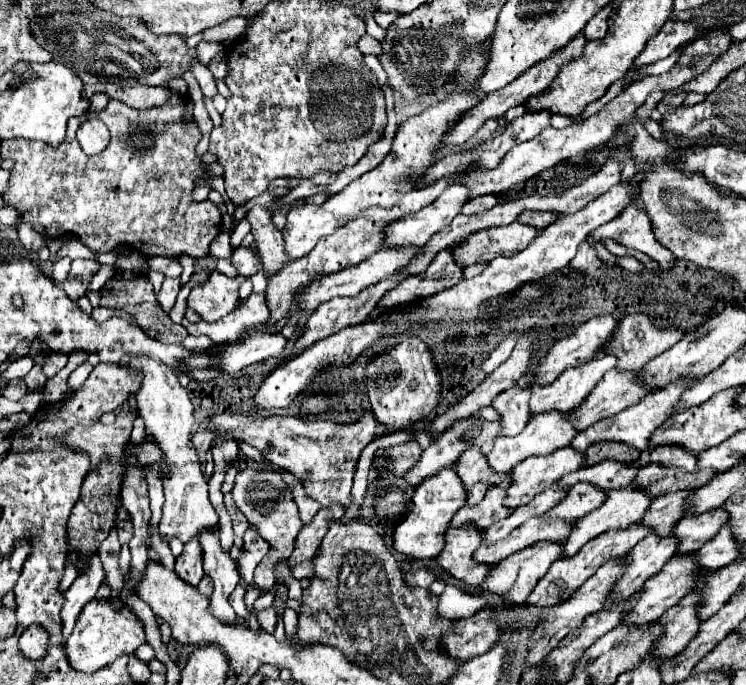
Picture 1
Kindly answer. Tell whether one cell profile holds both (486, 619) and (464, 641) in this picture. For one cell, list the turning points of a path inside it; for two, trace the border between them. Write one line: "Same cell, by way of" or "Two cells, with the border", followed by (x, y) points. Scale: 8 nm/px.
Same cell, by way of (474, 628)

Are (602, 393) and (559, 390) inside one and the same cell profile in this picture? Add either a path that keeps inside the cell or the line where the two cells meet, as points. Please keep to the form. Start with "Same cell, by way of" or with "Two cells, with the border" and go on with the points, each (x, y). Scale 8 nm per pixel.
Two cells, with the border (571, 411), (584, 401), (585, 396), (592, 391), (596, 383), (599, 383), (600, 379), (603, 379), (603, 376), (606, 374)

